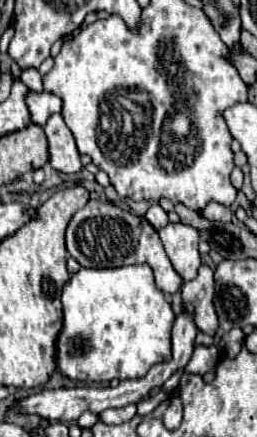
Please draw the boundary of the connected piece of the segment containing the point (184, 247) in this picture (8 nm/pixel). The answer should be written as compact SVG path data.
M168 224L158 230L158 234L174 270L182 276L182 280L192 280L200 268L198 230L186 224Z

